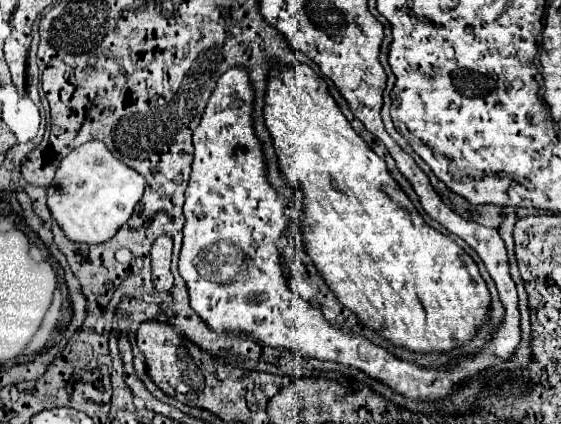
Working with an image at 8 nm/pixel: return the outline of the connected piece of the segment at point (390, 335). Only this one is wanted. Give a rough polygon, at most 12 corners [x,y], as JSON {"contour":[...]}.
{"contour":[[271,68],[265,124],[307,254],[403,348],[471,340],[491,300],[325,80]]}

